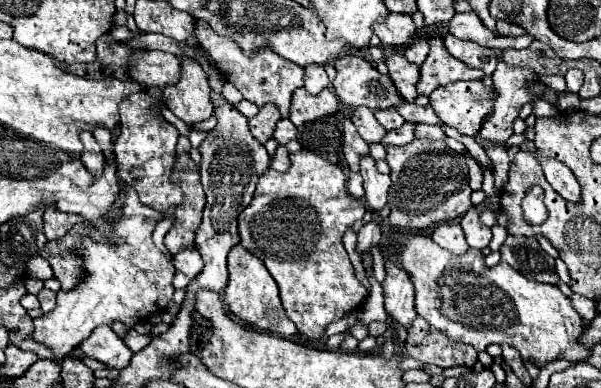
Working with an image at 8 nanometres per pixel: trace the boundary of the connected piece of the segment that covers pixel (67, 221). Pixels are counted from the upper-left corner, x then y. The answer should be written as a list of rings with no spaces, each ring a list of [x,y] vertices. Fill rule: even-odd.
[[[48,207],[44,211],[44,233],[48,239],[60,239],[64,237],[80,219],[74,215],[64,215],[62,211],[56,211],[56,207]]]

